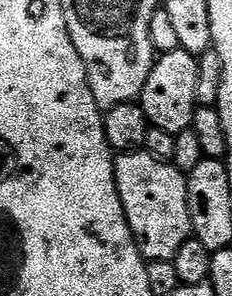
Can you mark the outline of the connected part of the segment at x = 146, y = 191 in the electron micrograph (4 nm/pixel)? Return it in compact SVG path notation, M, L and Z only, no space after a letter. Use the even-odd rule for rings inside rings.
M145 152L119 153L114 160L114 175L138 251L151 262L173 262L176 252L180 252L180 244L184 244L192 236L186 175L173 164L156 160Z

